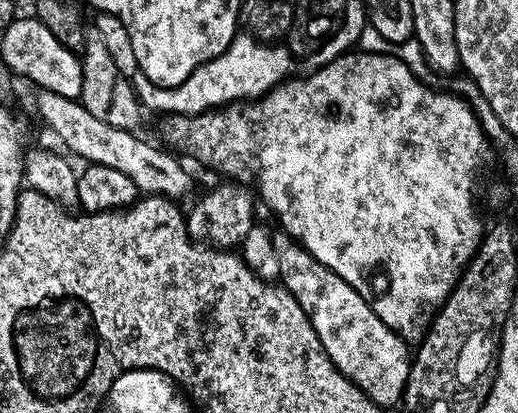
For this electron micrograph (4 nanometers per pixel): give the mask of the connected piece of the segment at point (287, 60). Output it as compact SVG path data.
M247 32L237 33L223 52L190 72L190 76L186 76L182 84L149 89L148 98L158 109L168 110L164 112L169 115L189 116L205 114L208 110L240 104L245 100L259 100L295 71L292 70L296 66L295 56L280 45L284 44L269 44L253 38Z

